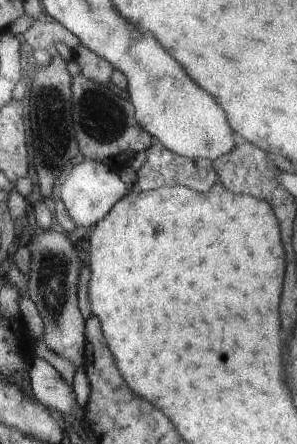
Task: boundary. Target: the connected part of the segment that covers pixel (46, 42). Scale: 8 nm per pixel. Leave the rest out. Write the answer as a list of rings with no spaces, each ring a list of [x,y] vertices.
[[[35,20],[33,26],[21,35],[24,44],[30,50],[47,50],[51,44],[63,42],[71,51],[78,45],[78,38],[57,21],[40,22]]]

